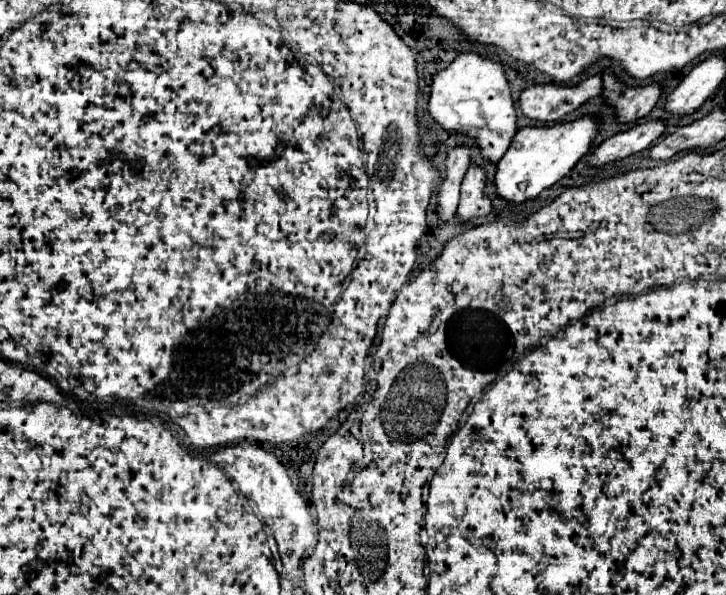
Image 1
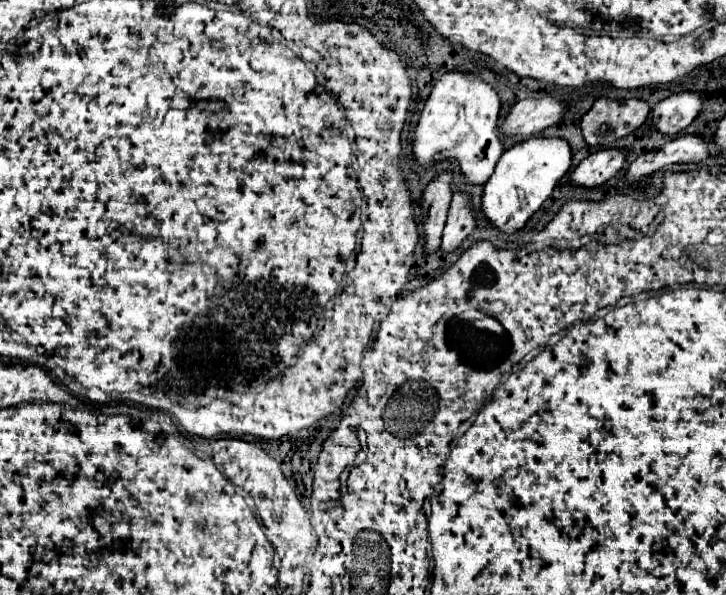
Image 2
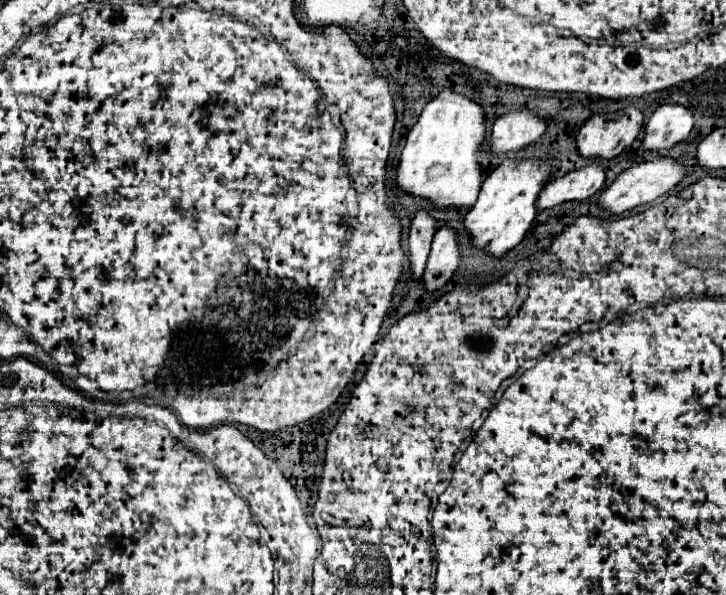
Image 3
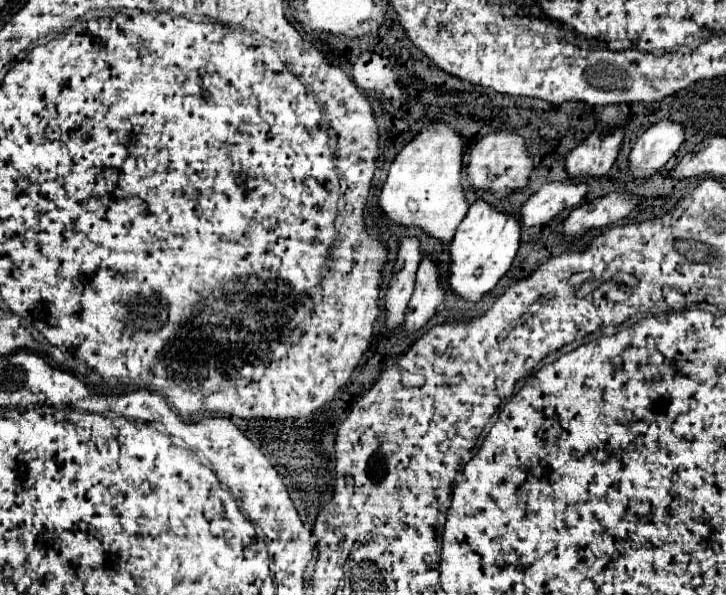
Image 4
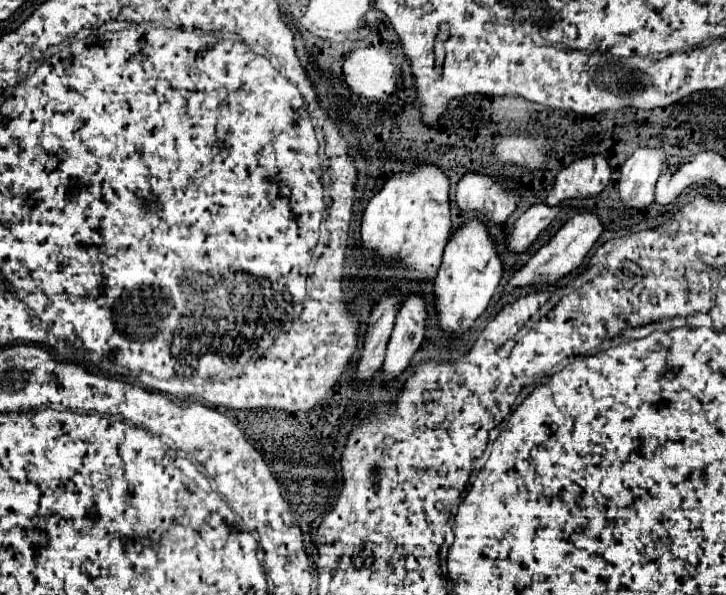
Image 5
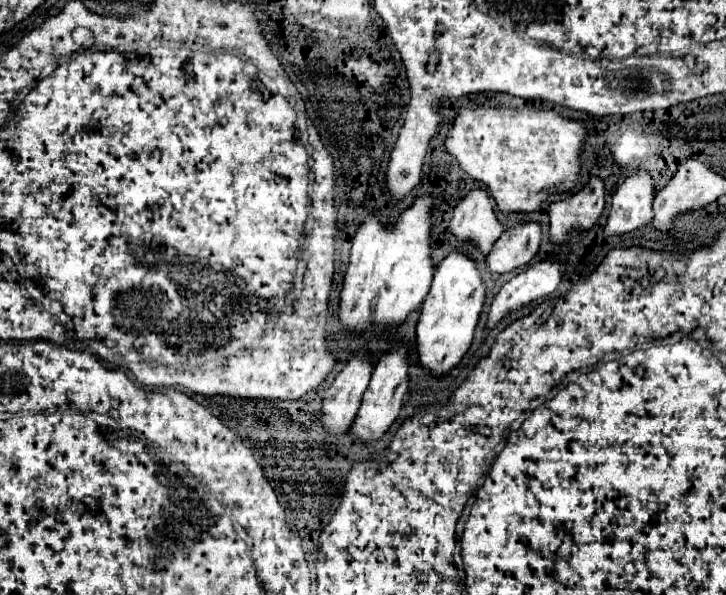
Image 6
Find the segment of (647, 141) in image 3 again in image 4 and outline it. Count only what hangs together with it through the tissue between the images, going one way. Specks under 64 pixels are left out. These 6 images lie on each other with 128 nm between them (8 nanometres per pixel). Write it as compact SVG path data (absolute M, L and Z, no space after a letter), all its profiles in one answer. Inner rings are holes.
M660 120L652 124L634 144L630 152L630 170L634 180L646 180L658 172L684 142L684 126L676 120Z

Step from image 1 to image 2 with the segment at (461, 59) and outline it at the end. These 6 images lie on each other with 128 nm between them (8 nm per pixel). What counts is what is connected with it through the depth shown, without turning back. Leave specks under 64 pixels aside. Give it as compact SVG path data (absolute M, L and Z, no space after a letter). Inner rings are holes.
M460 70L442 74L434 84L416 126L414 158L422 166L432 166L436 160L448 160L460 166L472 184L484 184L504 154L504 144L498 134L500 110L502 102L498 92L486 80Z

